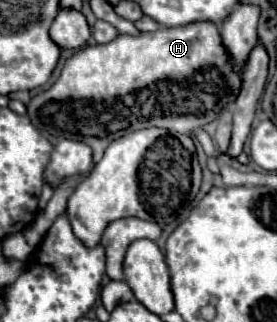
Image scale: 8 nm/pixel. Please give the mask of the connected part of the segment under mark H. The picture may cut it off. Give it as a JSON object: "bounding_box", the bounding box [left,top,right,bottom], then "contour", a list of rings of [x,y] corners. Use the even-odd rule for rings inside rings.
{"bounding_box":[26,23,240,159],"contour":[[[192,23],[192,25],[184,25],[184,27],[166,27],[166,29],[158,29],[154,33],[140,33],[138,37],[130,37],[130,35],[118,35],[114,41],[106,43],[106,45],[94,45],[94,47],[84,47],[80,49],[78,53],[74,53],[62,67],[62,73],[58,77],[58,81],[44,93],[36,95],[30,99],[30,103],[26,105],[28,109],[28,117],[30,121],[34,123],[36,129],[40,131],[46,131],[46,133],[52,133],[54,137],[58,139],[70,139],[70,131],[78,131],[78,139],[88,143],[92,149],[94,149],[94,155],[98,155],[102,159],[102,151],[106,151],[106,147],[114,141],[114,139],[120,139],[122,135],[128,135],[132,131],[138,131],[138,129],[146,129],[146,127],[162,127],[162,129],[168,129],[168,131],[174,131],[174,133],[190,133],[198,127],[204,127],[206,123],[214,121],[218,117],[218,113],[222,111],[222,107],[236,99],[238,95],[238,89],[240,89],[240,73],[236,75],[230,65],[228,65],[228,57],[226,57],[226,51],[222,47],[222,41],[220,41],[220,33],[216,29],[214,23]]]}

